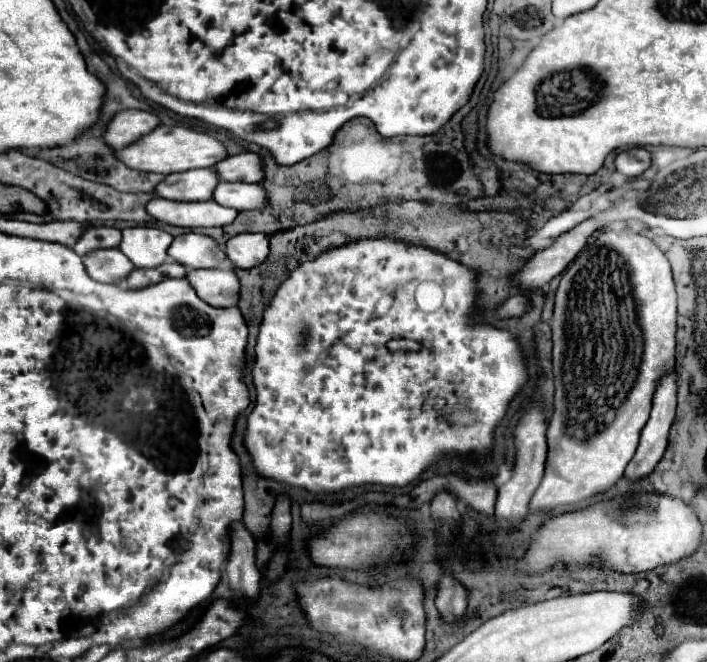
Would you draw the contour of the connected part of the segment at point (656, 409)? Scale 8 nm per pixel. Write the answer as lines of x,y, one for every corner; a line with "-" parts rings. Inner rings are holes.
672,371
662,375
656,383
650,419
642,429
636,455
626,467
628,479
640,479
650,471
654,471
654,467
658,465
668,447
668,431
674,417
676,417
676,373

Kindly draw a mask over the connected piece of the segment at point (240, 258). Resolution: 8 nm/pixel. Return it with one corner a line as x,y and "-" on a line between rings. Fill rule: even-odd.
242,233
226,241
226,255
238,269
252,269
266,261
268,237
262,233

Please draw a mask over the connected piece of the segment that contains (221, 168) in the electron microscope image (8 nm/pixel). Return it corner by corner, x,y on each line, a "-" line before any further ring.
240,153
234,157
226,157
214,169
222,181
242,181
242,183
262,181
262,163
256,153

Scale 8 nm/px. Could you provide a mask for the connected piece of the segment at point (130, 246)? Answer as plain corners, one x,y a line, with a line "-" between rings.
128,227
122,231
120,251
138,269
150,269
168,261
172,235
156,227

